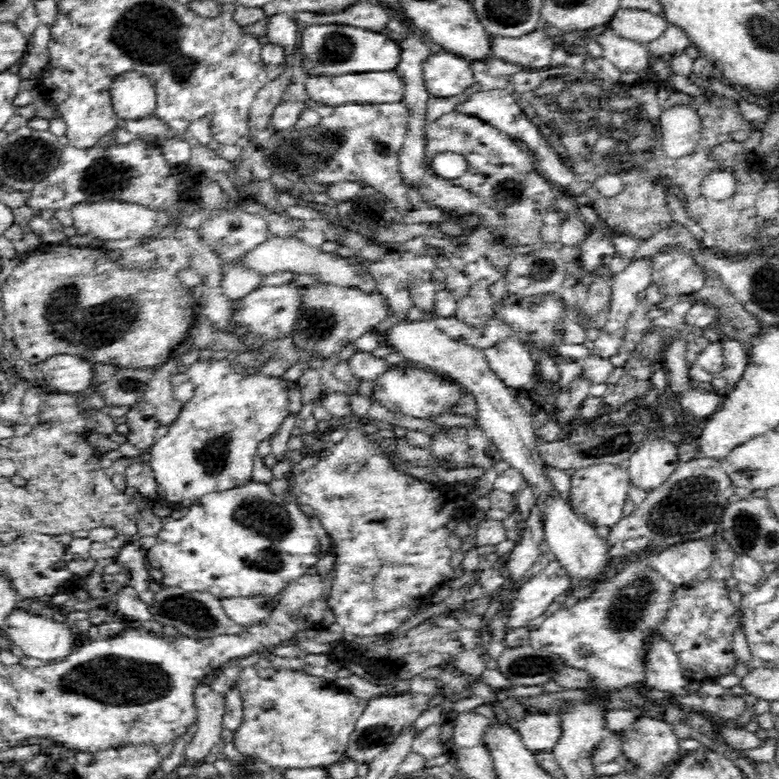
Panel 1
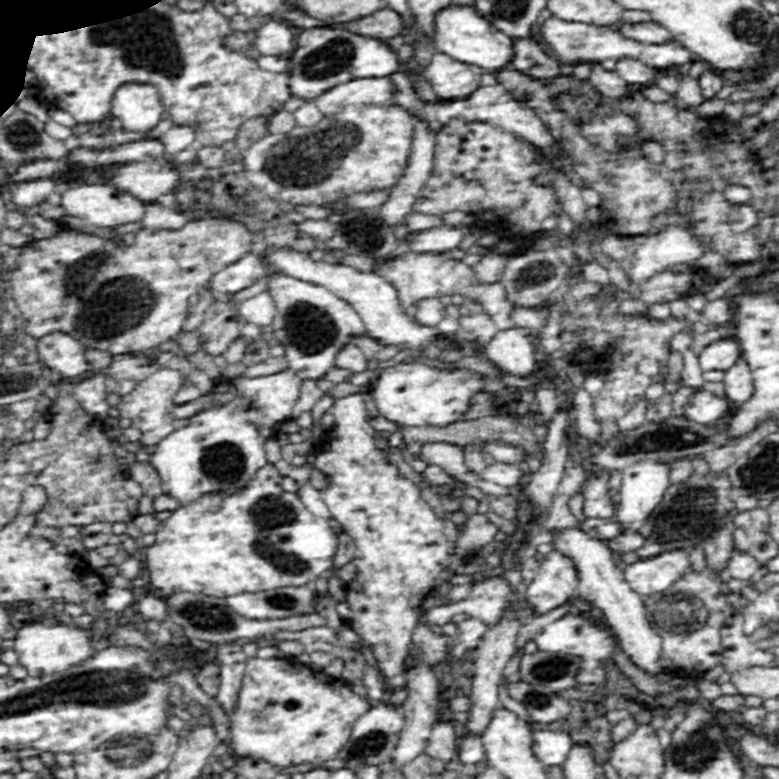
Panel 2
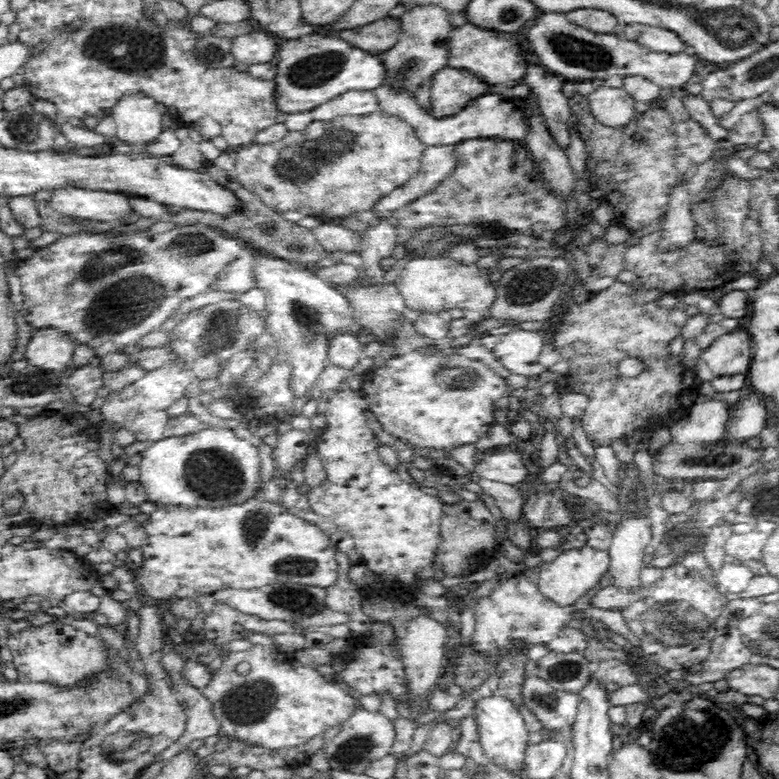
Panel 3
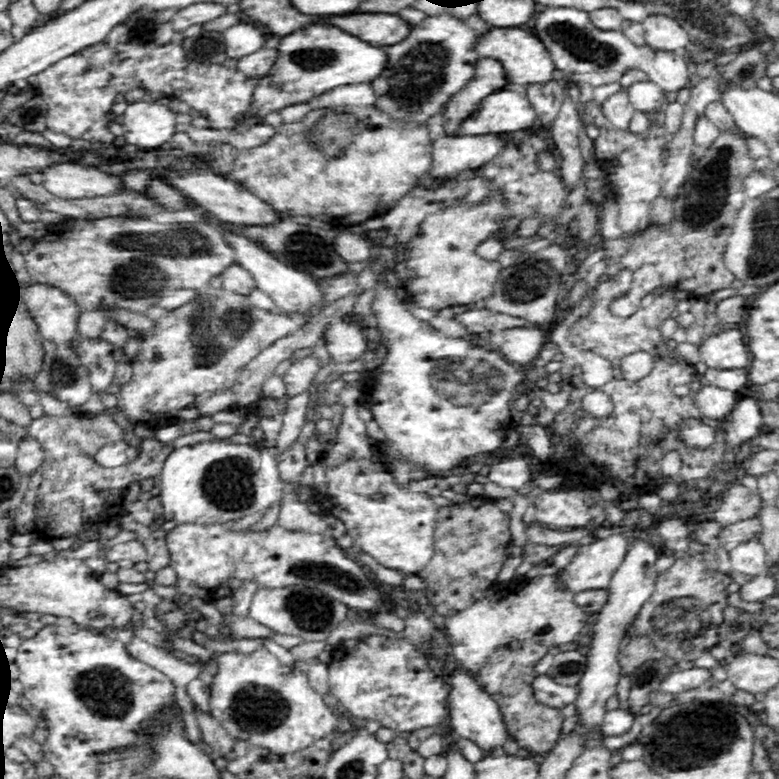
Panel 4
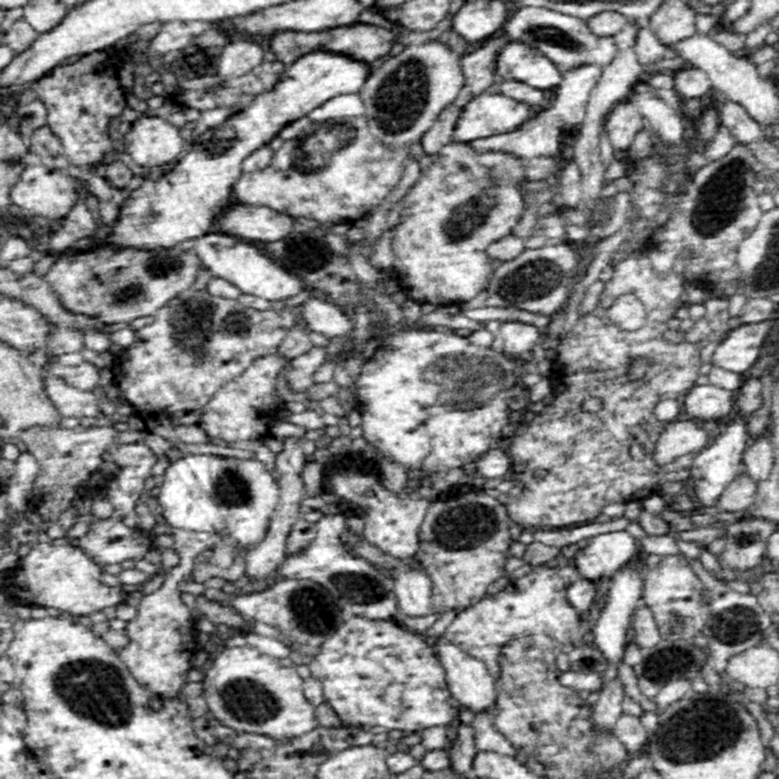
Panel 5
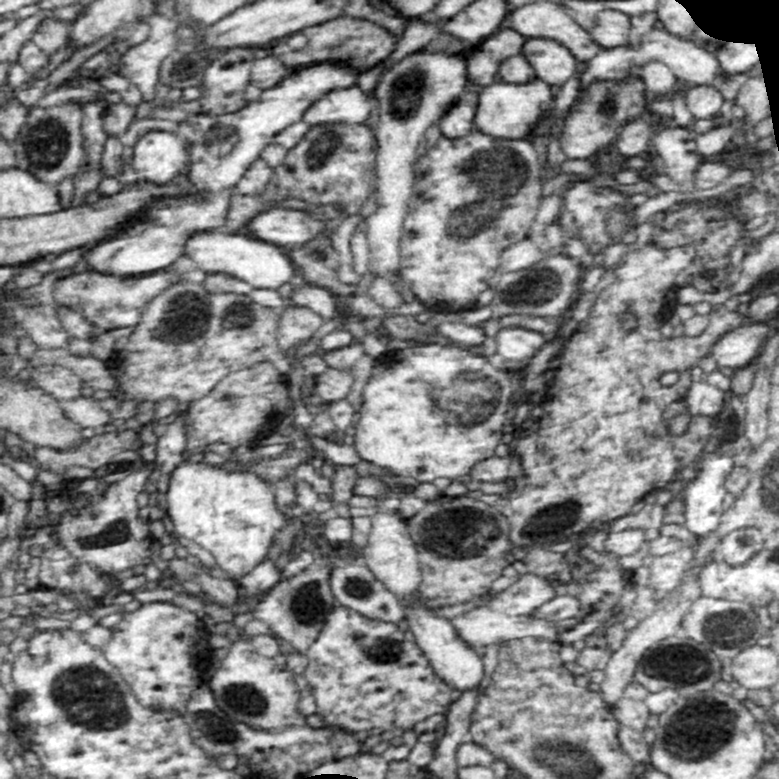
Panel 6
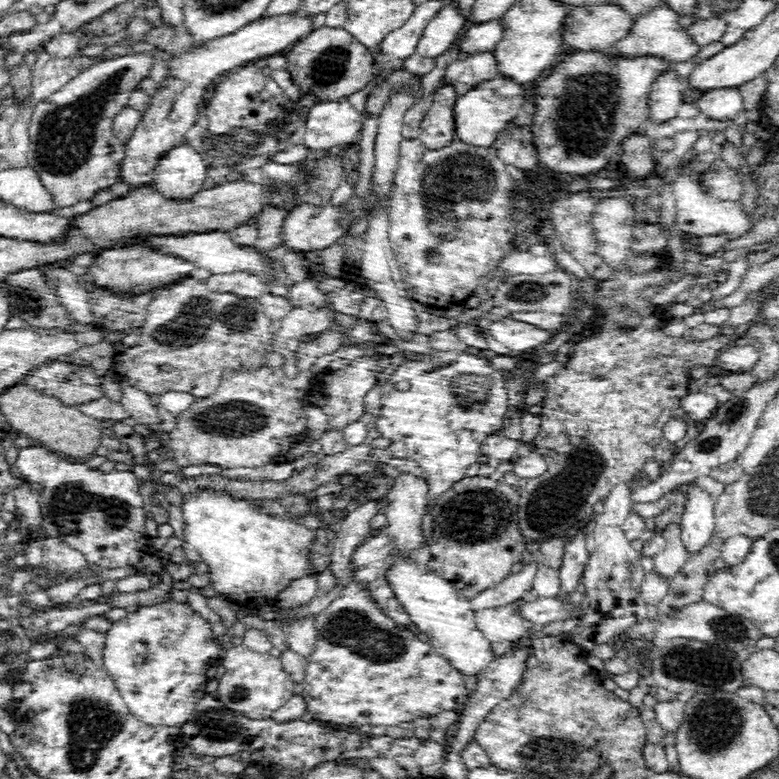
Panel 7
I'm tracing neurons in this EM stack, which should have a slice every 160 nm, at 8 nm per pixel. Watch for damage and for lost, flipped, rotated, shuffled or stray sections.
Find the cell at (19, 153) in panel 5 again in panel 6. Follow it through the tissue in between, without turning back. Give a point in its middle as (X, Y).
(9, 117)

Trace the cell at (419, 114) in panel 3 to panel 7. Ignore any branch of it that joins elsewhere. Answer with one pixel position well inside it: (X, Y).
(477, 117)

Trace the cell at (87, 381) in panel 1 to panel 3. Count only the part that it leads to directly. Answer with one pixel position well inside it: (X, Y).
(47, 348)

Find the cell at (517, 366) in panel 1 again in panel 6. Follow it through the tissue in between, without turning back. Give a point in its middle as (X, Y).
(511, 343)

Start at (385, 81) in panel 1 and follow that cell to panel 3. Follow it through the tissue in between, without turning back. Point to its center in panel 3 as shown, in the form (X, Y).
(358, 104)

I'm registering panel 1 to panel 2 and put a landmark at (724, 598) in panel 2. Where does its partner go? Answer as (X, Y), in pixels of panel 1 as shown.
(731, 596)

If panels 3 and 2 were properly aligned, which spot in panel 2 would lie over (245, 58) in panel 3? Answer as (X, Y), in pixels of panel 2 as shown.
(253, 53)

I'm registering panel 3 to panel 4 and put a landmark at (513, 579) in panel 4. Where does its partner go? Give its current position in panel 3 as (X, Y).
(511, 574)

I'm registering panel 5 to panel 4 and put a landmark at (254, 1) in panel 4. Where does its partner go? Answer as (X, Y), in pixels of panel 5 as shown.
(263, 10)

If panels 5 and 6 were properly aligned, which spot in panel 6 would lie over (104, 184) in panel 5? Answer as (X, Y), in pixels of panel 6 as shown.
(101, 187)

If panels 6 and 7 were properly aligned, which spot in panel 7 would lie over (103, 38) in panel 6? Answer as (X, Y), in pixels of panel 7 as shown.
(113, 32)

